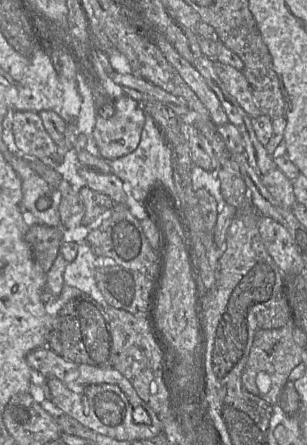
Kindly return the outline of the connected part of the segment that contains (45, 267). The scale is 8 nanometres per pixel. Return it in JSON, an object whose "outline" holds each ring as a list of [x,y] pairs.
{"outline":[[[35,224],[30,226],[25,234],[25,241],[29,246],[34,261],[43,272],[47,273],[52,267],[60,246],[63,243],[64,226],[49,227]]]}

